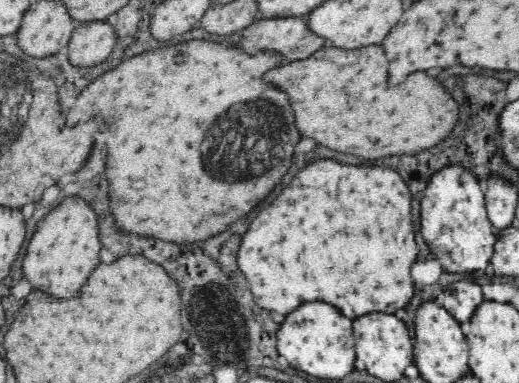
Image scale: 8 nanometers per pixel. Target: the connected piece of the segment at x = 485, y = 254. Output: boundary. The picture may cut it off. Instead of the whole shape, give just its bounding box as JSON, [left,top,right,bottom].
[420,165,496,274]

